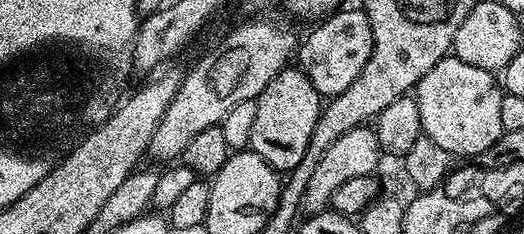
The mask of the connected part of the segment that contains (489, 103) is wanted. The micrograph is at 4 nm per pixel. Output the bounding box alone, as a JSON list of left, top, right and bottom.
[416,55,503,159]

